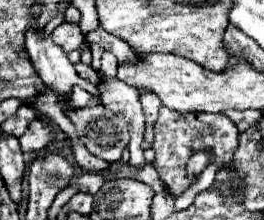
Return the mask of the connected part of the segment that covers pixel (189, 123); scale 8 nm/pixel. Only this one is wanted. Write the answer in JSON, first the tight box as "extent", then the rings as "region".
{"extent":[155,106,239,194],"region":[[[165,106],[159,110],[159,118],[155,122],[155,170],[159,172],[159,178],[165,182],[167,190],[173,194],[181,194],[189,188],[191,182],[187,182],[183,174],[183,164],[187,162],[191,150],[199,150],[199,146],[207,146],[211,150],[211,162],[217,162],[219,166],[227,166],[233,158],[237,140],[239,140],[239,130],[237,126],[225,116],[225,114],[205,114],[205,112],[175,112]]]}

